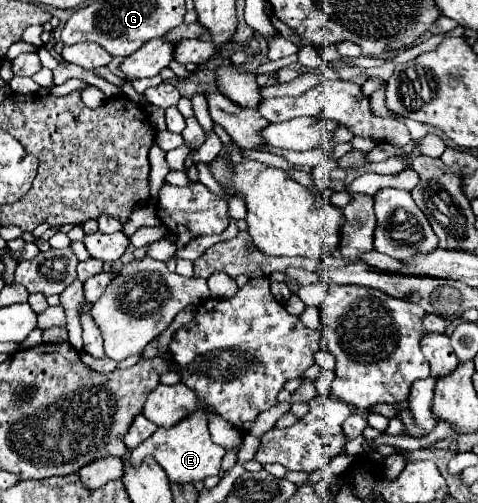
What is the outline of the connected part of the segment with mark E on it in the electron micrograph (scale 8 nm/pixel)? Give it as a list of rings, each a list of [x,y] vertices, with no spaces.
[[[193,413],[189,419],[183,419],[171,429],[159,427],[149,439],[145,439],[137,449],[131,449],[131,465],[137,467],[143,463],[143,459],[151,455],[155,461],[167,471],[169,481],[185,485],[185,483],[197,483],[207,477],[213,477],[221,469],[221,457],[225,455],[225,449],[211,441],[209,429],[207,429],[207,417],[203,413]]]

